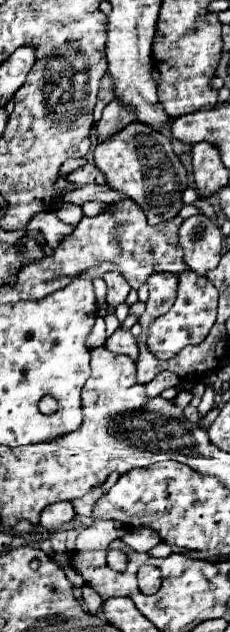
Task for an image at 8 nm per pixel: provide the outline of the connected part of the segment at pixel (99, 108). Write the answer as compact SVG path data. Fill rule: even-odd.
M105 73L105 77L101 79L101 89L99 89L99 99L97 99L97 105L95 105L95 111L93 111L93 117L95 121L99 121L101 113L103 113L103 107L113 99L113 79L109 73Z

